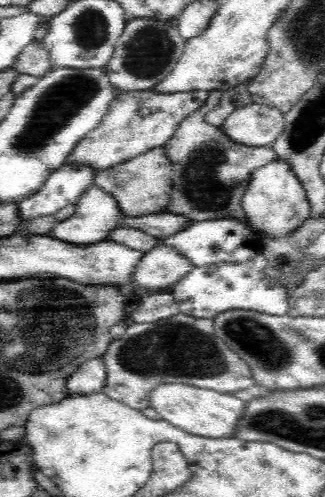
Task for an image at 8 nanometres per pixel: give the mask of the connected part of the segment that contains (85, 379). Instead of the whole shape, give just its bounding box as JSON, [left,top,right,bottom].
[65,358,106,395]

